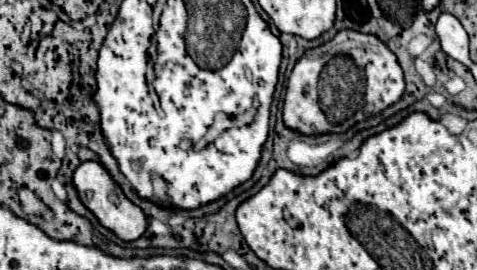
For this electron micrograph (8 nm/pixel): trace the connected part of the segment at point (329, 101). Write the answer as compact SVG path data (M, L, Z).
M339 30L331 42L307 50L295 64L285 92L283 122L287 128L307 136L343 134L357 122L373 118L399 102L403 90L403 70L395 54L379 38L353 30Z

